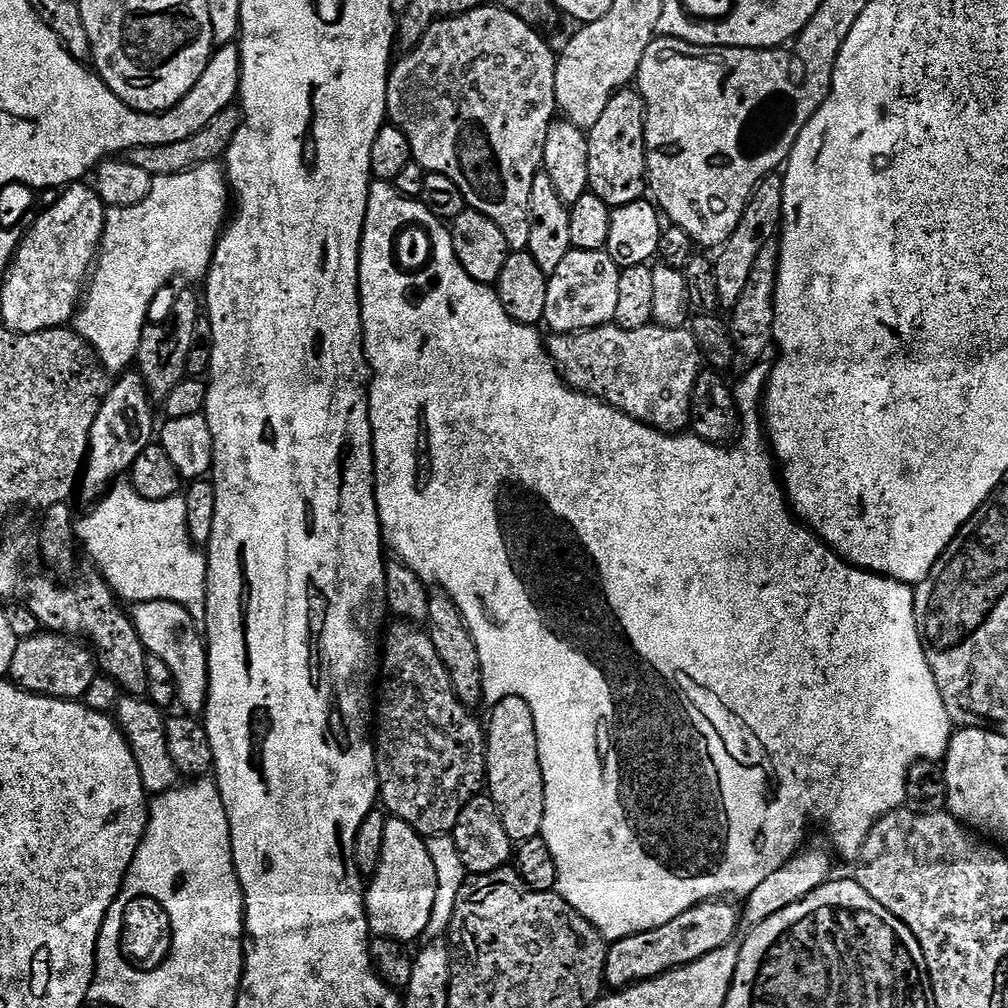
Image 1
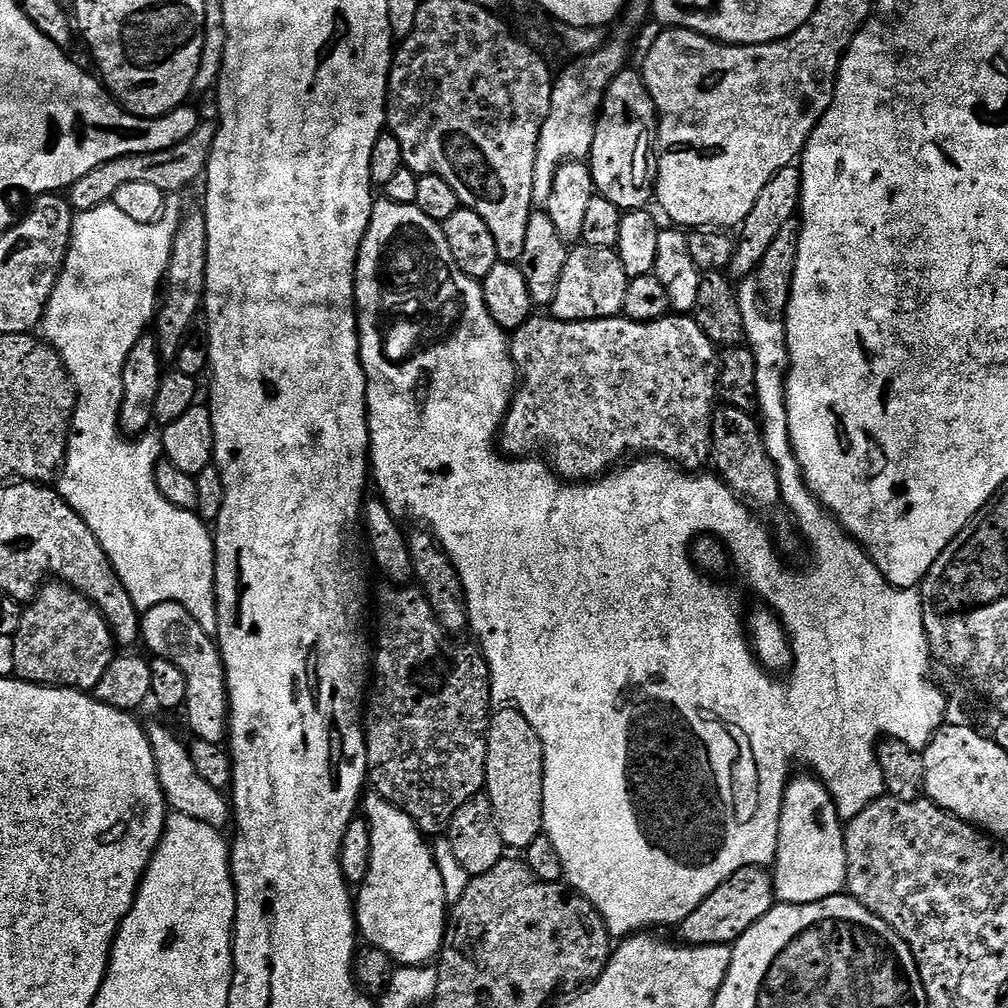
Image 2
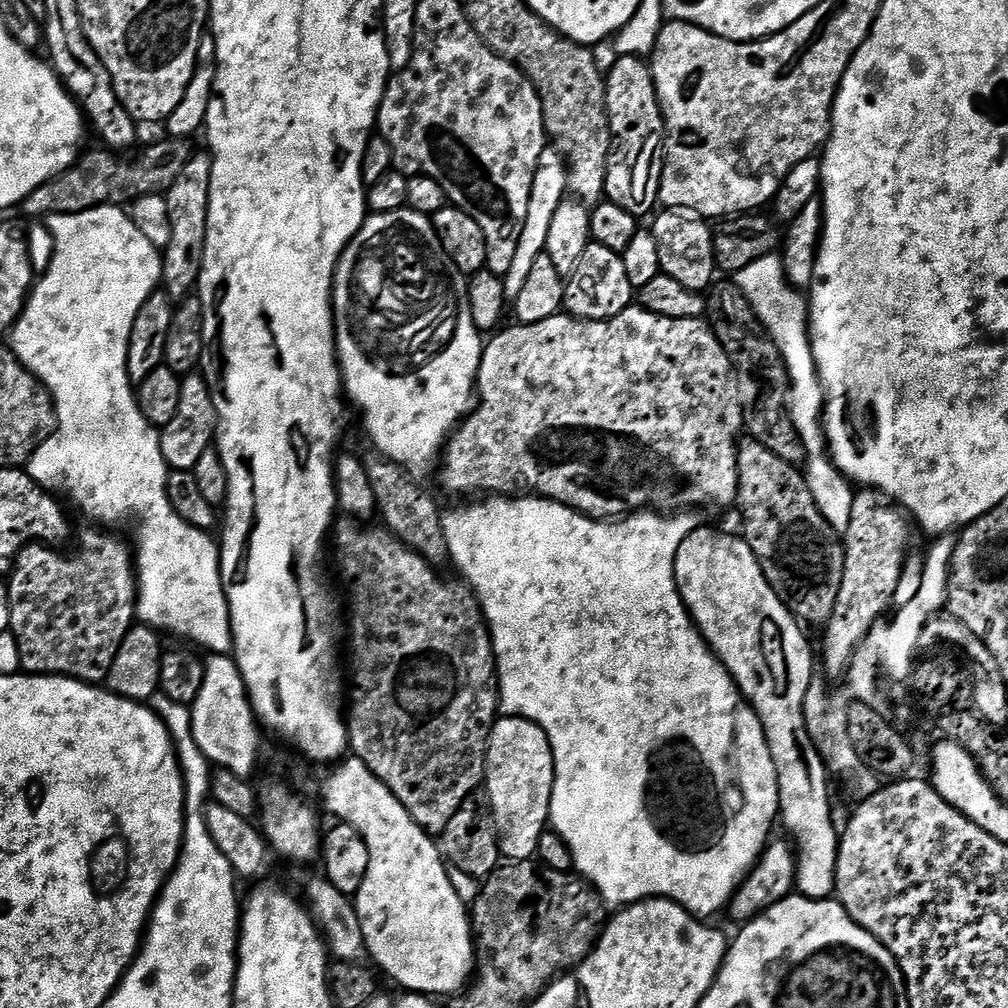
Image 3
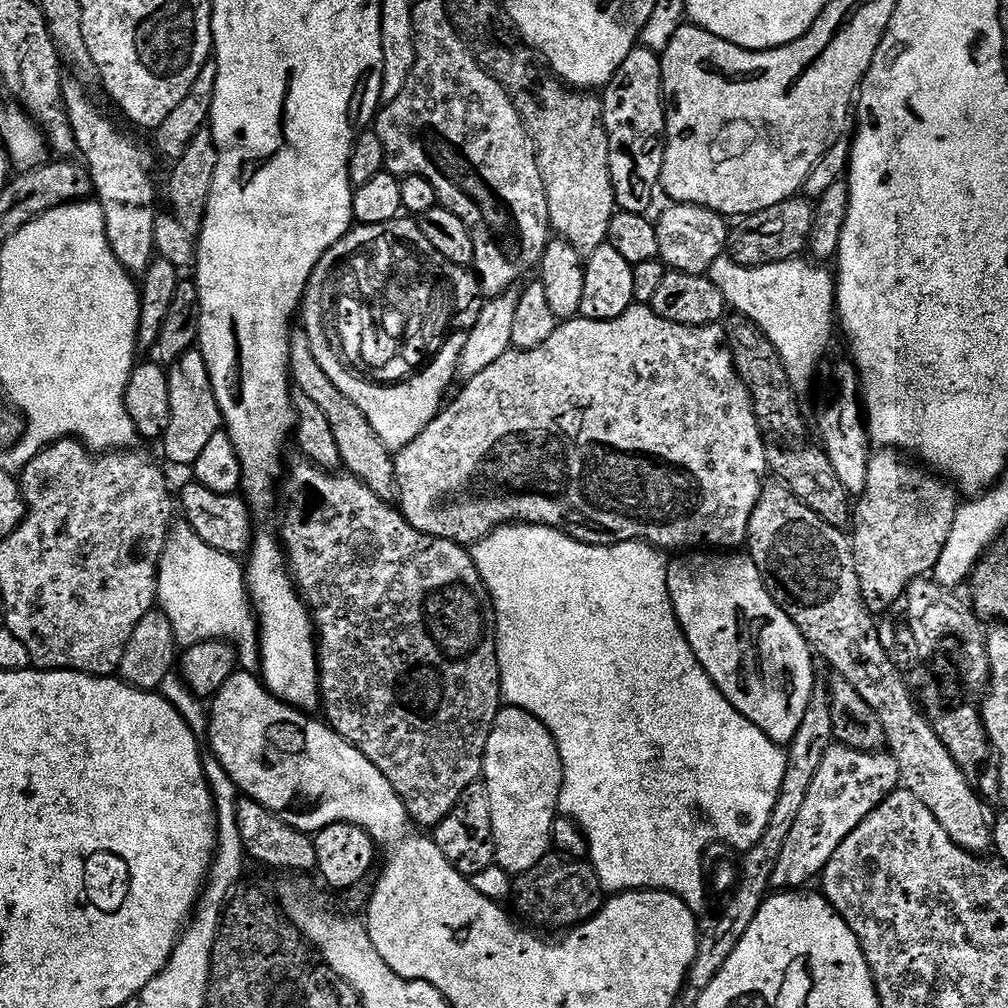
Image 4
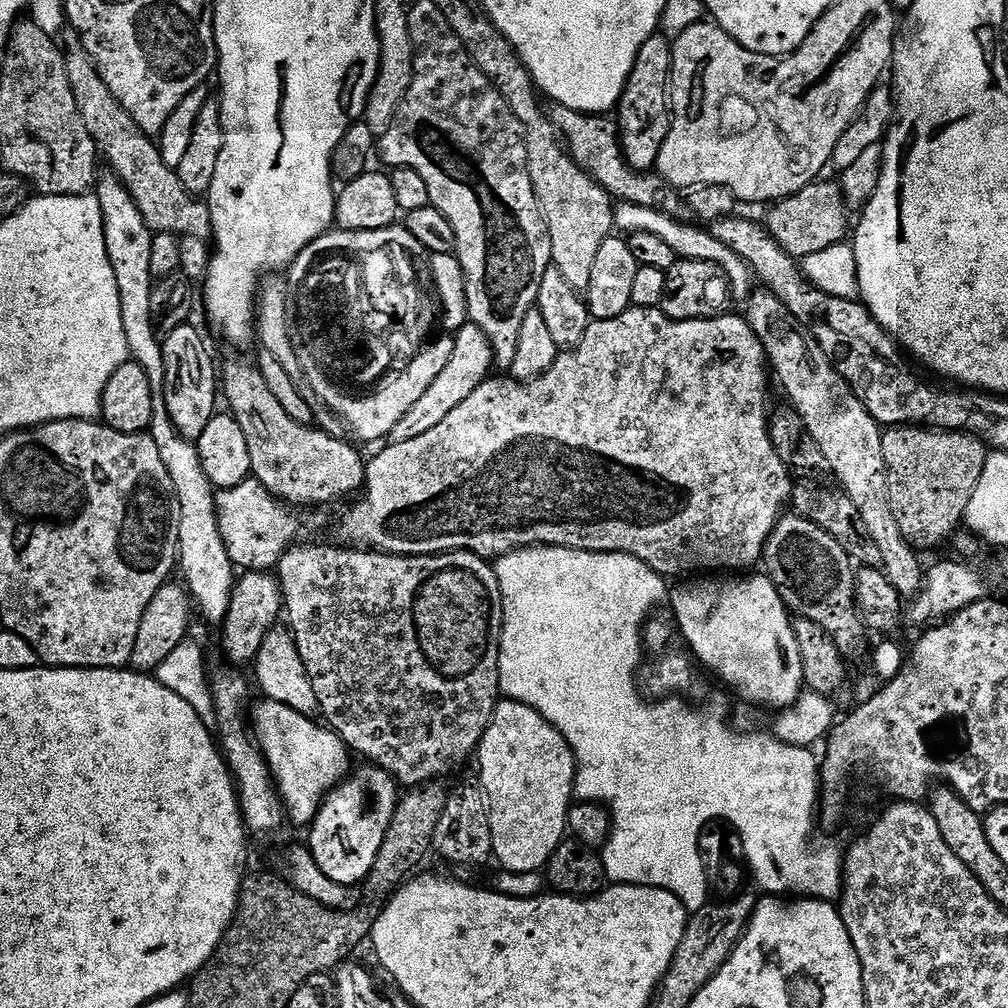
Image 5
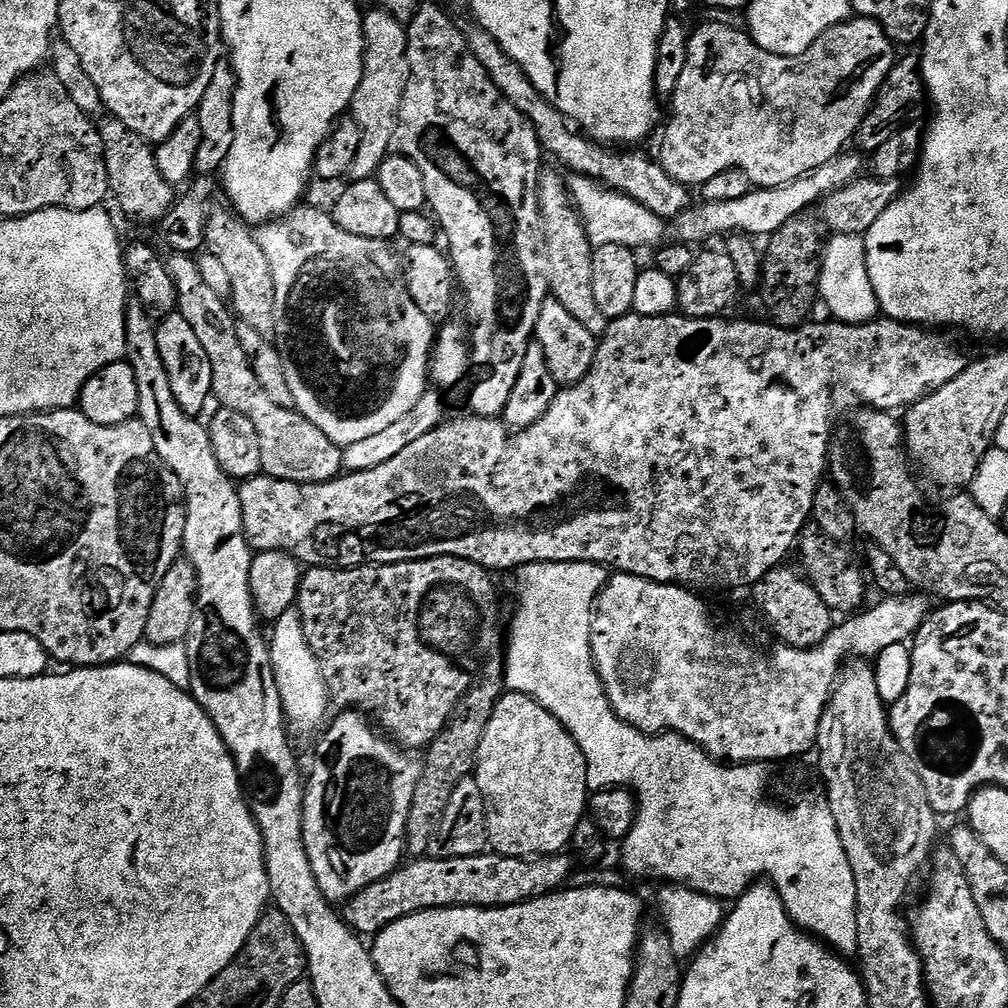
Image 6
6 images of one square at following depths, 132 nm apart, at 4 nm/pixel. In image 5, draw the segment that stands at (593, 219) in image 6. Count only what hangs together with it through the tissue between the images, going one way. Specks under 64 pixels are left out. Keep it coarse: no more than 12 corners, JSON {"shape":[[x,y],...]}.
{"shape":[[617,203],[624,234],[658,234],[679,259],[714,262],[732,295],[747,301],[754,277],[744,260],[693,225],[653,208]]}

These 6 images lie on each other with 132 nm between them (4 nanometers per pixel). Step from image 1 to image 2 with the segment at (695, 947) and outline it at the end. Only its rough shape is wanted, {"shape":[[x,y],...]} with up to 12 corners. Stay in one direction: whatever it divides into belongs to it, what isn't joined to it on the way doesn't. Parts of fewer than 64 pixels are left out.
{"shape":[[743,868],[678,925],[685,945],[733,945],[777,903]]}

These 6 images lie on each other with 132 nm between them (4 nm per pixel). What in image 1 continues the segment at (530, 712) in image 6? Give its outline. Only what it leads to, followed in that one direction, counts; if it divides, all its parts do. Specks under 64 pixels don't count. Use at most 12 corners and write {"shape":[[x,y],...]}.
{"shape":[[491,705],[486,792],[512,841],[543,833],[530,706]]}

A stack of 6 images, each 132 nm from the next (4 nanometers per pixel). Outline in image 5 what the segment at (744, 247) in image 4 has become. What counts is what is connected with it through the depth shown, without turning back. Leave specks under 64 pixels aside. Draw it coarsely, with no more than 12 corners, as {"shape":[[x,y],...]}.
{"shape":[[817,179],[767,209],[768,233],[803,258],[845,243],[839,183]]}

